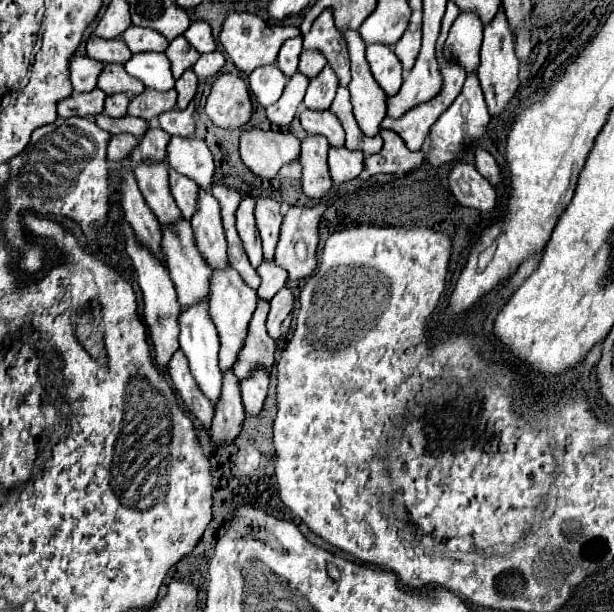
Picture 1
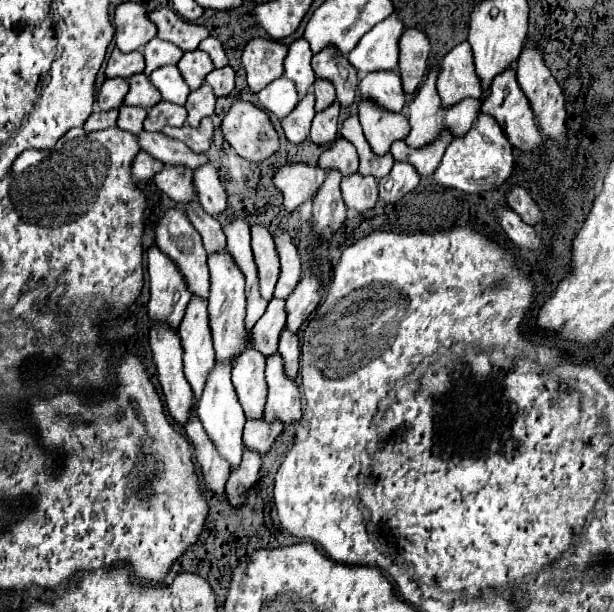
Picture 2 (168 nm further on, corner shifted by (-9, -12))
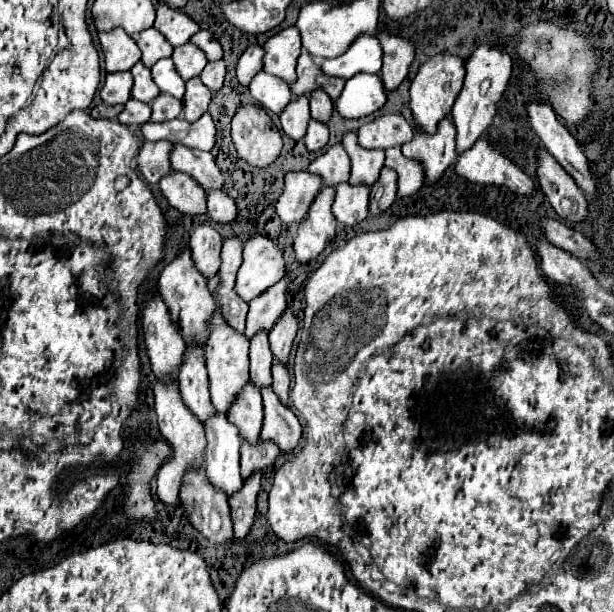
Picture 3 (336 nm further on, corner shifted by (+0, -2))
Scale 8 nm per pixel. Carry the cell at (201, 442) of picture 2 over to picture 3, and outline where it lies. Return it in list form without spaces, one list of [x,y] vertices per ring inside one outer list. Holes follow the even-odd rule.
[[[203,466],[187,468],[179,496],[193,526],[201,530],[211,542],[221,544],[233,538],[227,496],[223,496],[223,490],[217,490],[207,480]]]

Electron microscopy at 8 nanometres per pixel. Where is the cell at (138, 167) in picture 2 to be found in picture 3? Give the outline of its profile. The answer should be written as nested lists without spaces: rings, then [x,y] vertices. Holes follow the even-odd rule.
[[[159,140],[159,142],[145,142],[137,154],[137,168],[145,176],[147,182],[157,184],[163,174],[171,172],[169,164],[169,152],[171,152],[171,142]]]

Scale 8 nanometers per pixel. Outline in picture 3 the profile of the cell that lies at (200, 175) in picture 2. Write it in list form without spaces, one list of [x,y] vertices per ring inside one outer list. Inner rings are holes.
[[[205,190],[207,194],[207,214],[209,218],[213,218],[215,222],[223,222],[229,224],[235,220],[237,216],[237,206],[235,202],[223,192],[223,190]]]

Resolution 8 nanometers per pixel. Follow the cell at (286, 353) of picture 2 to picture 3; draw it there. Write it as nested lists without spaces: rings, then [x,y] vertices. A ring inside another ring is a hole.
[[[273,362],[273,390],[279,392],[281,400],[289,402],[289,372],[283,362]]]

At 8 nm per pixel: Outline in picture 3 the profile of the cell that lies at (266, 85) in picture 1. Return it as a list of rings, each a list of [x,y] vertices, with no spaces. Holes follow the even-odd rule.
[[[261,70],[253,82],[249,84],[249,92],[255,98],[255,102],[273,112],[273,114],[281,114],[283,108],[291,102],[291,88],[289,84],[285,84],[281,78],[267,74],[265,70]]]

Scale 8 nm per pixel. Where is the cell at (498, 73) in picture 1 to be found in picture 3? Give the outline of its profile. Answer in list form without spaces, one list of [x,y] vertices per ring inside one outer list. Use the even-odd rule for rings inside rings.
[[[541,146],[535,148],[537,156],[537,182],[551,202],[553,210],[569,220],[581,222],[587,218],[587,200],[575,180],[559,166],[559,162]]]

